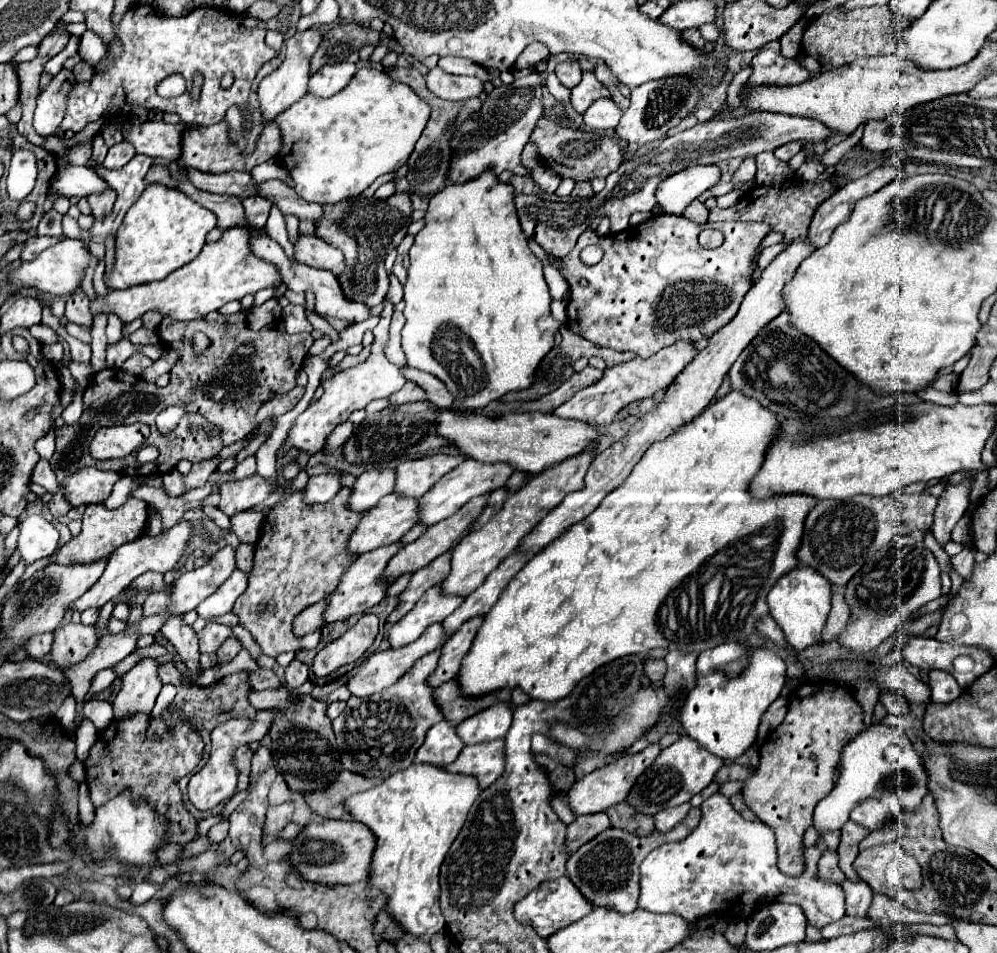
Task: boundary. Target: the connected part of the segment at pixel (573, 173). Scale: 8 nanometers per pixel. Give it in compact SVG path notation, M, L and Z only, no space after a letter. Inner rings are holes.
M540 117L530 141L536 145L538 155L544 159L544 163L554 169L554 173L558 173L562 179L574 179L574 181L592 181L596 177L608 177L614 169L620 167L622 161L622 151L620 147L608 139L608 137L600 137L596 133L586 133L582 129L570 129L570 127L562 127L554 121L550 121L548 117Z

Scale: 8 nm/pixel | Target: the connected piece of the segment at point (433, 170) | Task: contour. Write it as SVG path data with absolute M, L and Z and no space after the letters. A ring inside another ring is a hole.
M394 67L394 69L388 69L388 75L396 81L402 81L402 83L408 83L418 95L420 99L424 99L430 107L432 107L432 115L430 115L430 121L426 125L426 131L422 133L422 137L418 139L416 143L416 149L414 153L410 155L408 159L408 181L410 181L410 189L412 193L420 193L420 195L426 195L426 193L436 193L438 189L442 189L446 185L446 171L448 171L448 163L450 163L450 135L454 133L454 129L472 113L480 107L480 99L466 99L466 101L460 101L460 103L452 103L452 101L444 101L440 97L436 97L432 91L428 91L426 87L426 79L424 75L416 69L416 67ZM452 117L458 117L456 125L450 129L450 131L444 131L446 123L452 119Z

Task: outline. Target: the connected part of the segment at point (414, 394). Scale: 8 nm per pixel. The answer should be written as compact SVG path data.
M406 383L400 391L396 391L388 401L394 405L404 405L404 403L412 403L412 401L424 401L426 393L420 387L414 387L414 383Z

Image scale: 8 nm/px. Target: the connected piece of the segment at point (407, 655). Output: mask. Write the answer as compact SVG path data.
M440 623L430 625L430 627L426 629L426 633L424 633L420 639L416 639L414 643L410 643L410 645L402 647L402 649L386 649L386 651L378 651L378 653L374 653L374 655L370 655L370 657L362 663L362 667L348 679L348 685L346 685L346 687L348 687L348 691L350 691L352 695L356 695L356 697L368 697L368 695L372 695L372 693L378 693L378 691L390 687L392 683L396 683L418 659L422 659L424 655L428 655L428 653L432 653L434 649L442 647L442 643L444 643L442 625L440 625Z

